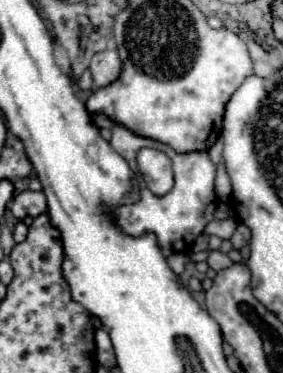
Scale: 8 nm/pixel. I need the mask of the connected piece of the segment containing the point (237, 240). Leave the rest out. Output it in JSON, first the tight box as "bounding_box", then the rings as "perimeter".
{"bounding_box":[232,222,250,250],"perimeter":[[[240,222],[238,228],[236,228],[236,232],[234,232],[234,236],[232,236],[232,244],[234,244],[236,250],[240,250],[248,242],[250,242],[250,228]]]}

